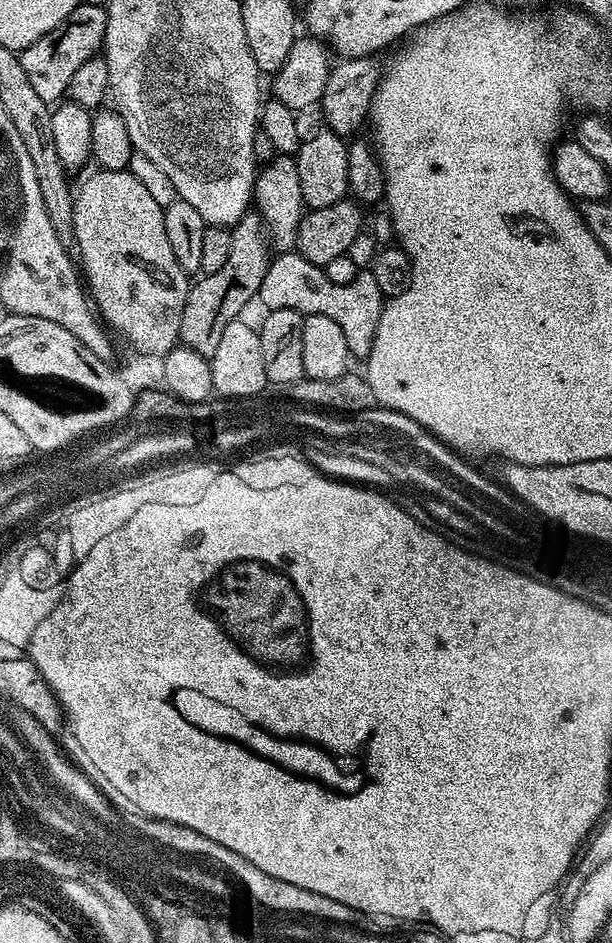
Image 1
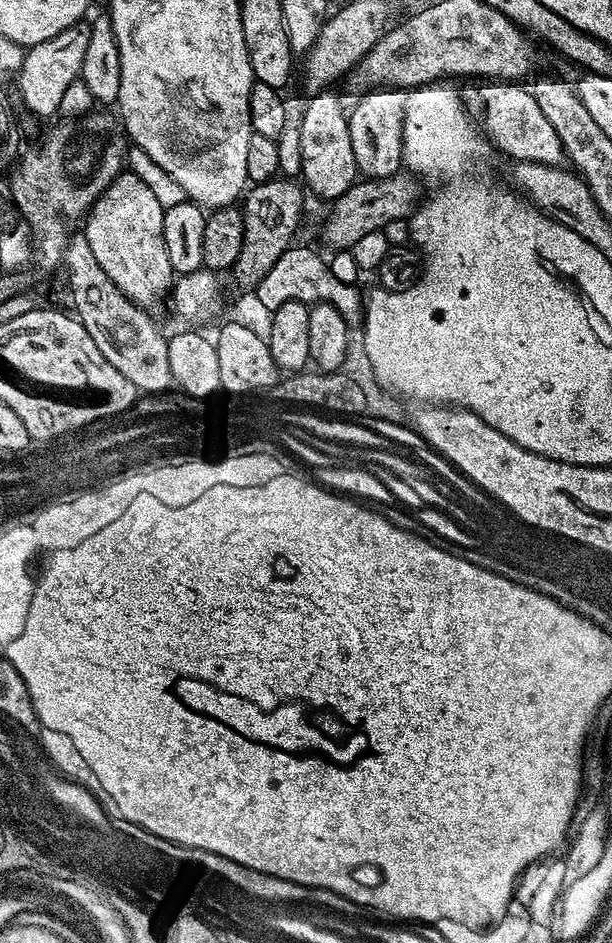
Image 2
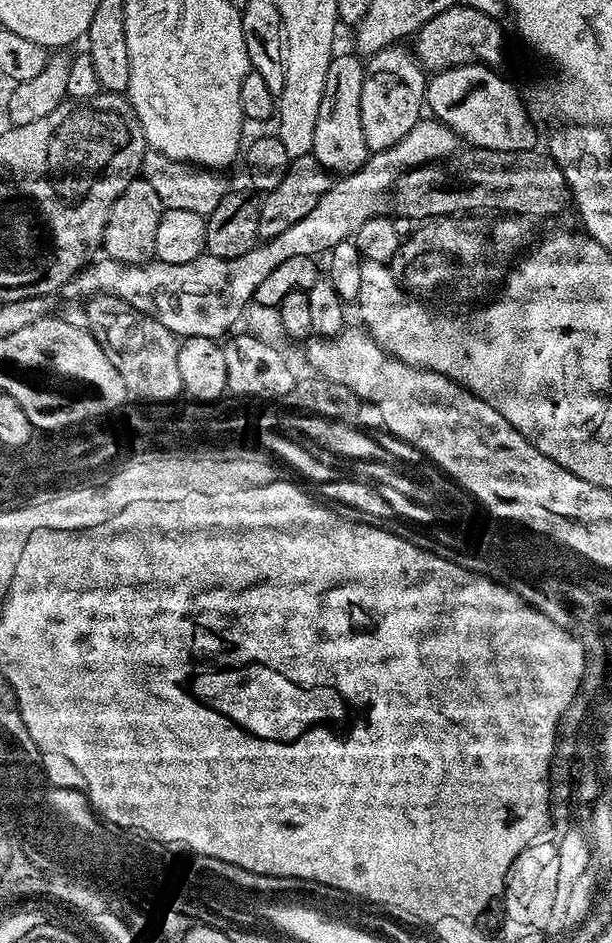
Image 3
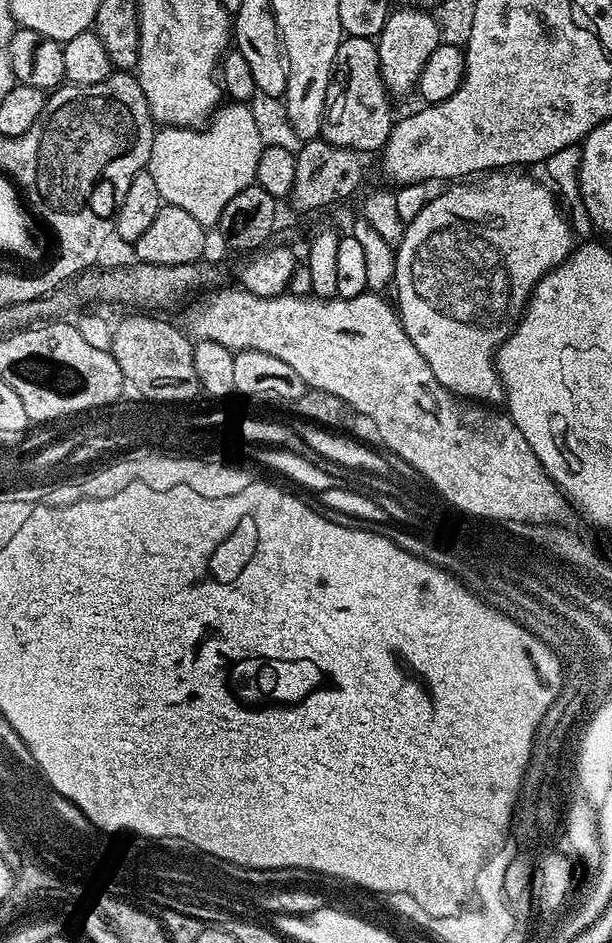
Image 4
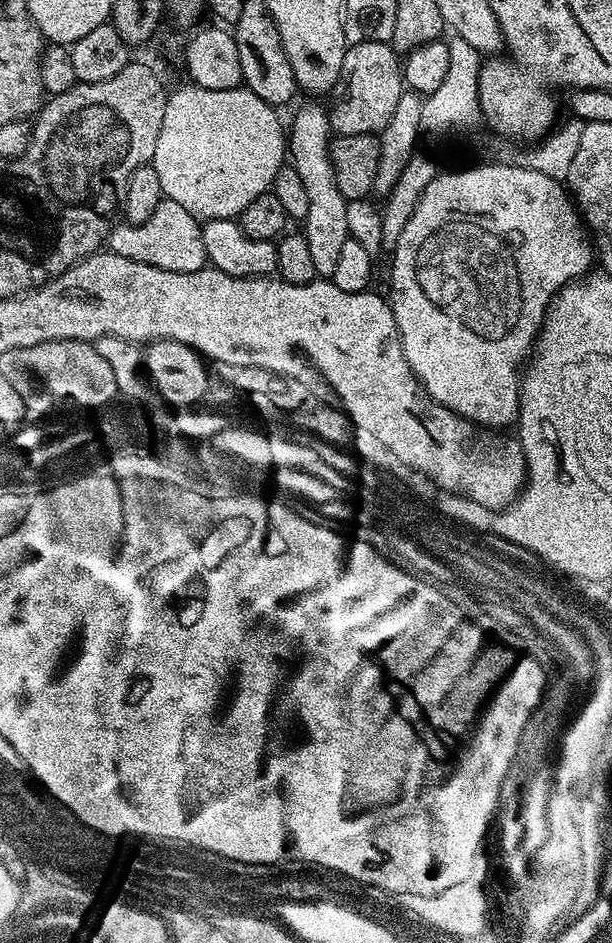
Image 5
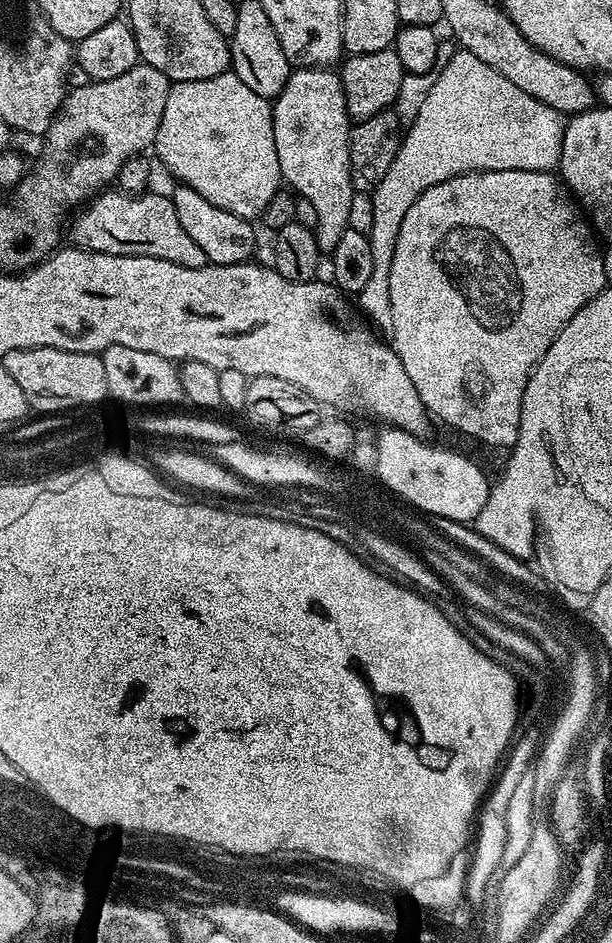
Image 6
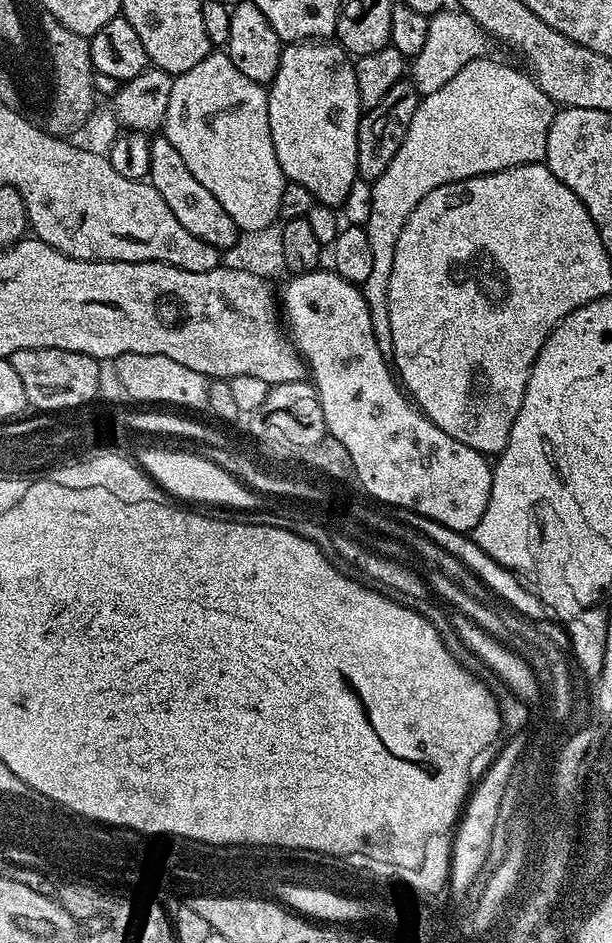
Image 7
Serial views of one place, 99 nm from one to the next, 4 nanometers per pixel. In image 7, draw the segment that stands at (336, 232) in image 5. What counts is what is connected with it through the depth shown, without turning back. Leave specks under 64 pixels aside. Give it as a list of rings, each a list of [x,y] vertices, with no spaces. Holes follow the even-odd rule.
[[[288,42],[281,47],[278,74],[274,74],[267,90],[270,138],[274,142],[274,154],[278,154],[278,166],[282,166],[291,183],[306,186],[315,203],[339,209],[346,202],[346,194],[350,194],[350,186],[358,179],[358,126],[362,109],[355,63],[336,42]]]

